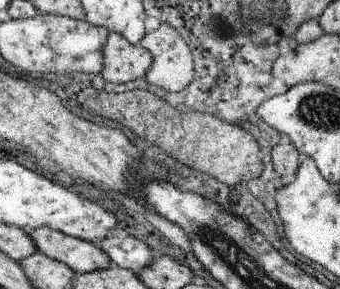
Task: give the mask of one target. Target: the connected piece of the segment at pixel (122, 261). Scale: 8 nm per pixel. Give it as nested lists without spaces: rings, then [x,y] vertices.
[[[122,230],[99,241],[100,249],[121,268],[138,273],[156,256],[146,243]]]

